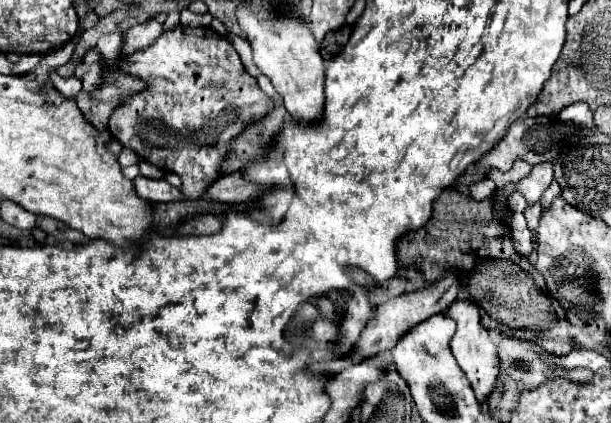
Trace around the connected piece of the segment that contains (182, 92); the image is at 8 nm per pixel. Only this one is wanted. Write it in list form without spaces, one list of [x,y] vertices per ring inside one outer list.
[[[176,26],[164,32],[152,46],[140,50],[132,56],[120,56],[120,70],[146,80],[148,88],[136,94],[130,94],[112,114],[108,122],[110,134],[124,146],[134,150],[140,158],[150,160],[158,168],[166,168],[182,178],[182,192],[188,200],[198,200],[206,186],[218,180],[218,168],[222,158],[232,150],[234,136],[240,130],[256,120],[264,120],[264,116],[276,106],[258,86],[256,78],[252,78],[236,54],[234,46],[222,38],[222,34],[212,28],[190,28]]]

